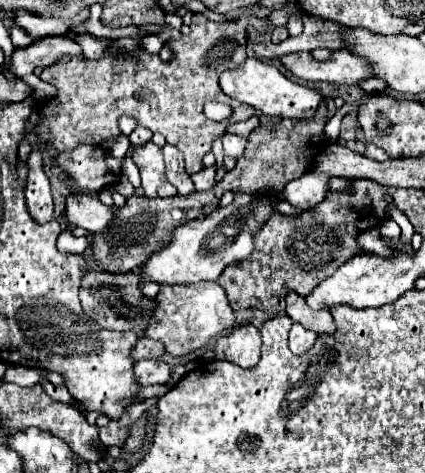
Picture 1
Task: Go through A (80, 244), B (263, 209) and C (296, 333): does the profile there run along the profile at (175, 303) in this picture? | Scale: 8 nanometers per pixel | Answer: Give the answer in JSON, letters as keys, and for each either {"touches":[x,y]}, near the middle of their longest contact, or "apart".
{"A":"apart","B":{"touches":[189,284]},"C":"apart"}

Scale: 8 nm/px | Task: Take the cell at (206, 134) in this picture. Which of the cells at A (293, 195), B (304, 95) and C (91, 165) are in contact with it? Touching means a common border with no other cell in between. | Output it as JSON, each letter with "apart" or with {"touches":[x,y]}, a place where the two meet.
{"A":"apart","B":{"touches":[229,95]},"C":{"touches":[77,146]}}

